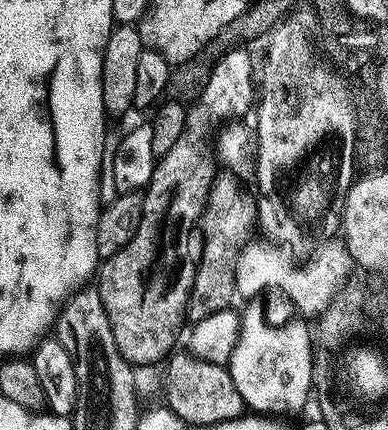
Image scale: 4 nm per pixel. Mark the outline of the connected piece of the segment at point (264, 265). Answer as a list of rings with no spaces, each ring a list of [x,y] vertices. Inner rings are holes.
[[[260,240],[251,242],[243,251],[241,249],[234,255],[235,293],[243,300],[255,300],[266,290],[276,290],[284,294],[303,314],[319,316],[323,310],[332,305],[331,300],[338,293],[340,286],[352,273],[353,261],[342,245],[319,246],[307,262],[294,262],[282,245],[274,241]],[[344,277],[344,278],[343,278]]]

